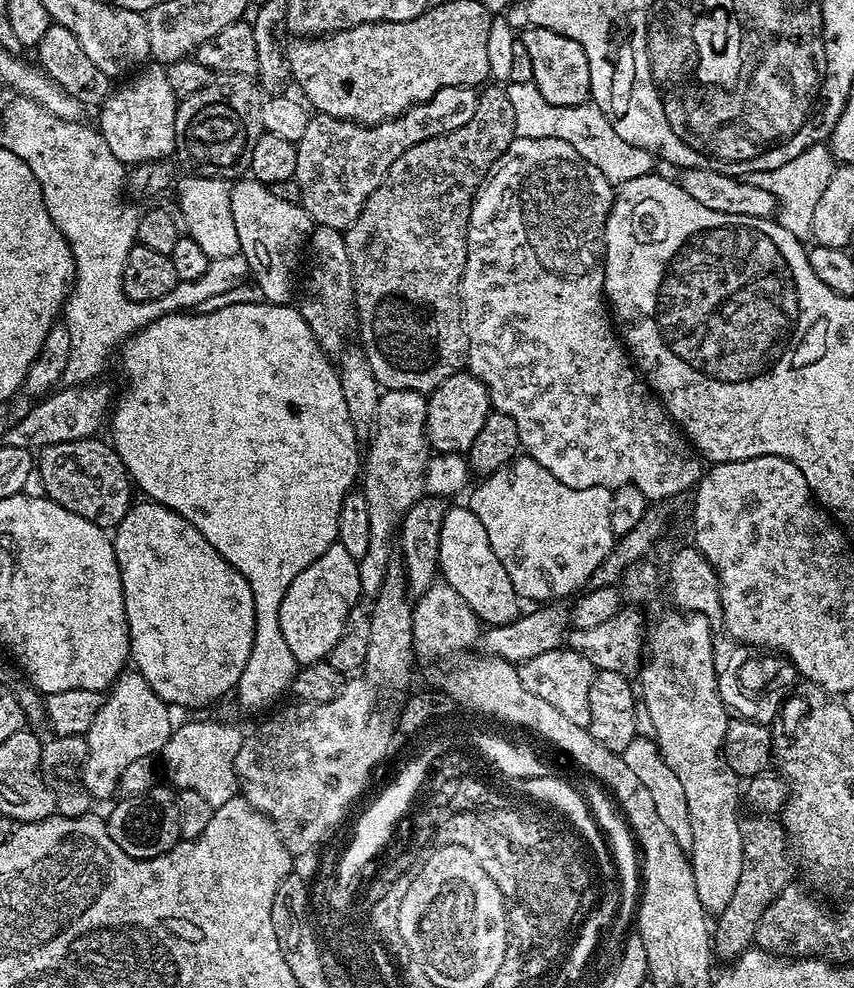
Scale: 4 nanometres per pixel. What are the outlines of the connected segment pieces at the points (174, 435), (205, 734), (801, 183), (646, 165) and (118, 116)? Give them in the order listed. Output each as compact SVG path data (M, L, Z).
M243 304L242 306L216 306L213 312L208 310L187 310L170 313L150 322L141 332L136 332L124 341L118 352L120 368L128 379L128 389L124 397L115 401L110 412L110 443L115 448L118 458L126 466L128 475L135 487L145 492L149 501L174 510L186 522L190 522L250 582L250 594L254 594L254 646L250 648L250 658L246 662L246 670L242 670L242 678L238 678L234 689L234 697L248 712L260 712L263 708L271 709L276 699L283 692L287 693L296 677L298 665L286 637L282 635L282 598L286 598L286 590L290 590L290 582L314 562L314 558L322 558L330 546L337 543L338 512L342 510L342 502L348 492L353 491L355 482L362 472L362 440L356 435L354 422L350 418L350 410L346 410L346 398L342 394L342 382L335 363L330 361L329 353L320 348L319 342L310 334L310 326L306 326L306 318L302 318L299 307L287 304Z
M208 720L177 723L162 753L162 772L168 775L167 783L180 792L194 790L194 794L210 802L213 810L237 799L236 755L244 737L245 733L239 732L232 724L211 724Z
M821 142L802 150L798 158L790 158L786 166L778 166L774 170L753 172L750 179L754 186L766 190L776 199L778 209L778 223L794 238L801 242L812 240L814 226L814 206L818 206L818 198L822 198L822 190L826 190L826 182L830 182L834 171L834 157L831 147Z
M536 84L507 85L510 106L514 110L514 126L517 136L522 138L558 138L558 142L570 142L590 166L598 166L604 177L613 186L630 182L630 178L642 178L653 171L654 157L638 146L630 146L610 126L610 118L602 114L595 102L585 102L578 106L554 106L542 98Z
M144 66L124 85L113 87L103 104L99 105L100 124L98 130L106 138L114 158L126 166L145 164L155 160L167 160L176 151L176 105L178 98L166 82L164 68Z

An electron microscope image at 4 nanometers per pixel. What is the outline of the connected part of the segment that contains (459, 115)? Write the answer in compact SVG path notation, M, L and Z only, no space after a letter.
M446 86L426 102L407 108L400 116L381 124L358 124L355 120L313 115L296 144L298 166L294 178L300 191L300 207L305 208L308 217L319 226L347 230L354 218L358 218L366 198L378 190L390 166L394 166L410 146L466 126L466 122L474 118L477 106L476 88Z

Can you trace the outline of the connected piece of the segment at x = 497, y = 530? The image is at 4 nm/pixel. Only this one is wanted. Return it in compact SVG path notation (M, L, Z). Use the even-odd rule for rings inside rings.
M526 454L517 455L516 459L483 477L479 483L473 490L472 497L466 500L467 507L478 514L482 526L486 526L486 534L490 537L490 546L494 546L494 554L498 554L498 562L506 566L506 574L510 576L514 590L525 601L556 602L559 601L556 600L559 596L571 597L579 593L591 581L594 570L598 570L600 563L612 552L612 489L566 486L558 482L558 478L554 478L554 474L546 470L546 466L538 466L538 462L534 462Z

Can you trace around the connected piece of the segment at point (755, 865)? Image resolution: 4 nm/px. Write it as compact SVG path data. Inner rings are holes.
M748 814L741 819L740 829L742 830L742 874L738 877L738 886L734 890L734 895L730 897L730 902L726 910L722 910L714 920L714 952L720 956L724 962L731 962L742 953L753 947L756 939L756 923L762 918L766 906L774 902L774 898L793 879L792 860L788 857L790 853L790 841L788 834L784 830L783 823L779 819L771 816L759 814Z

